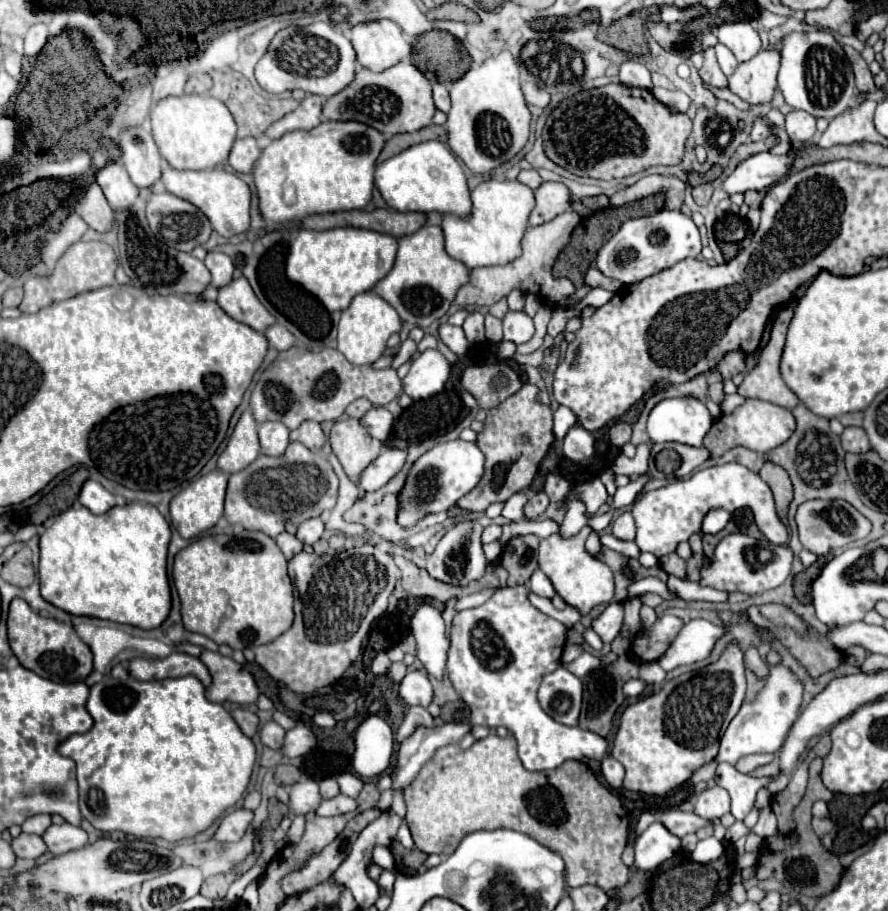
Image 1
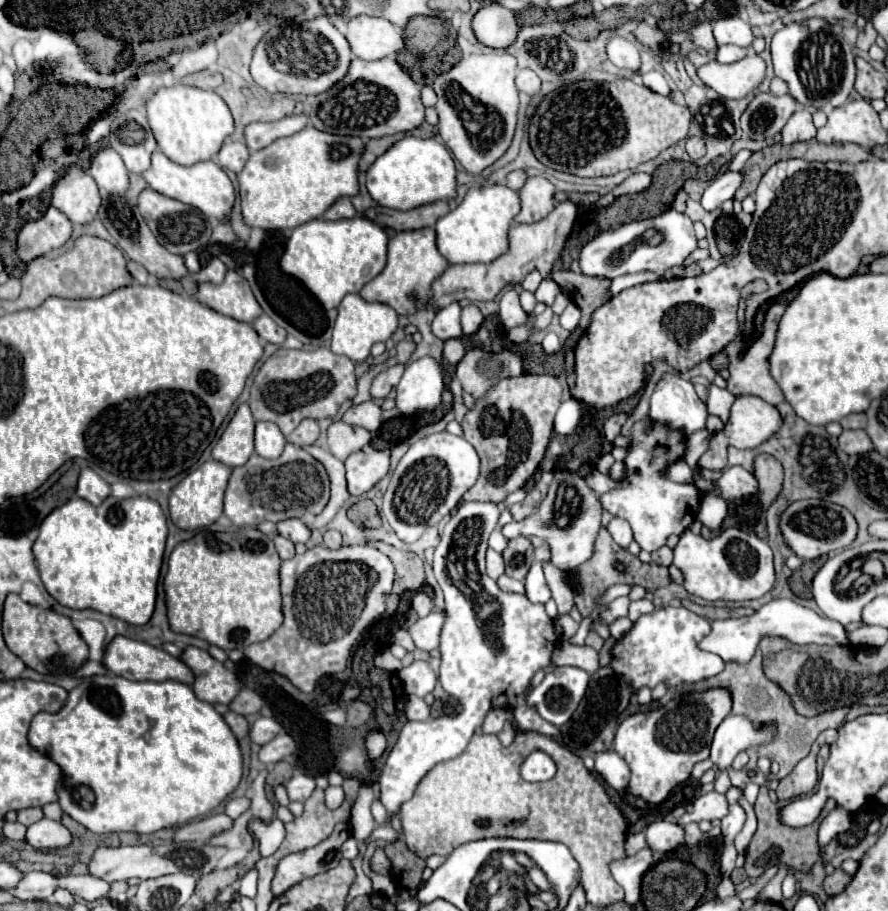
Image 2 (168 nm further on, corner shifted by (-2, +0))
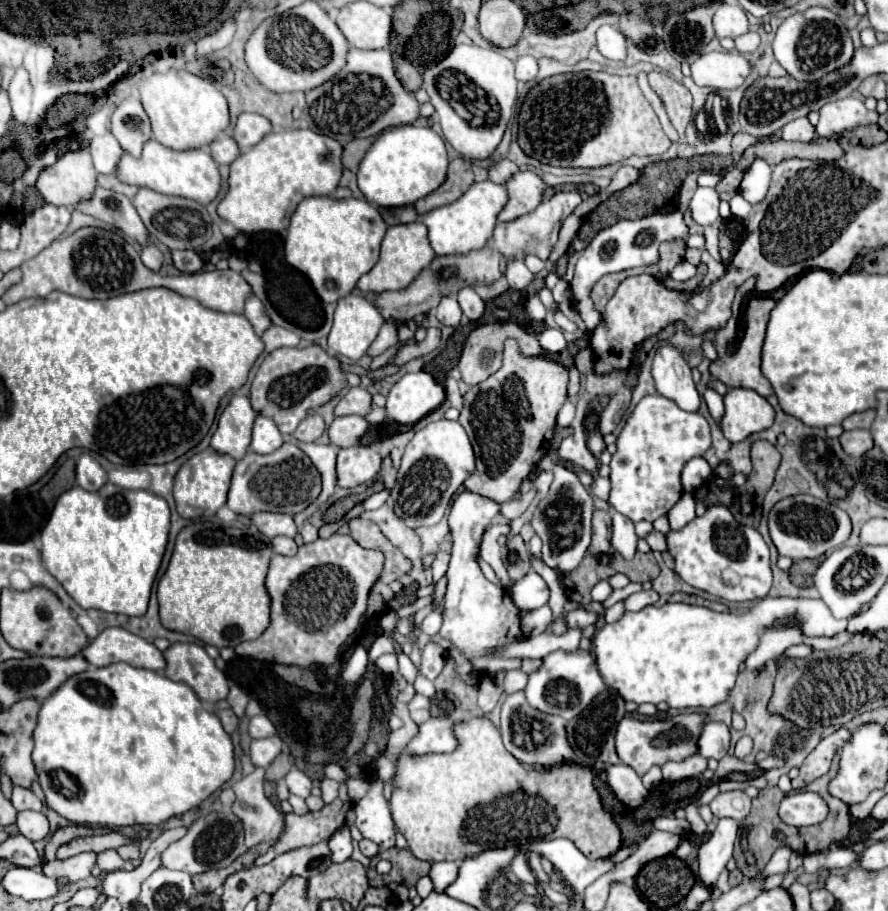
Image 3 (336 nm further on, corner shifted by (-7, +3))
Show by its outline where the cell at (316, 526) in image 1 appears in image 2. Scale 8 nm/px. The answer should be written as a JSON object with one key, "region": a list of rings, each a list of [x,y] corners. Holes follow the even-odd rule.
{"region":[[[287,520],[287,522],[279,522],[277,524],[277,530],[279,530],[279,534],[281,536],[285,536],[285,538],[289,538],[291,542],[307,542],[309,538],[311,538],[311,528],[307,526],[307,524],[303,524],[301,520]]]}

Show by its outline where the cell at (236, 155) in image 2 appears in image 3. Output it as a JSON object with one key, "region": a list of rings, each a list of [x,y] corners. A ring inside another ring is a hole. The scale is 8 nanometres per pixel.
{"region":[[[222,135],[218,139],[214,139],[210,145],[210,155],[216,163],[222,163],[222,165],[230,165],[232,159],[236,159],[236,155],[240,155],[240,149],[236,147],[236,141],[228,135]]]}

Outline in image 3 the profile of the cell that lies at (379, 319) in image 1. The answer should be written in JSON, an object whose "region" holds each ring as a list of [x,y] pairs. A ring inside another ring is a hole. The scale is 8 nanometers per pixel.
{"region":[[[350,293],[344,299],[338,299],[334,325],[328,335],[328,349],[336,355],[358,361],[366,355],[382,323],[382,315],[366,297]]]}

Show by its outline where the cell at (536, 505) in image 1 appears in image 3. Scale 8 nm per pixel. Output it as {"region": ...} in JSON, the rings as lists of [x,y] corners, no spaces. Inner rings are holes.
{"region":[[[522,497],[514,499],[514,501],[508,501],[508,503],[502,503],[500,505],[500,515],[506,517],[506,519],[516,519],[524,513],[526,505],[528,505],[528,499],[522,499]]]}

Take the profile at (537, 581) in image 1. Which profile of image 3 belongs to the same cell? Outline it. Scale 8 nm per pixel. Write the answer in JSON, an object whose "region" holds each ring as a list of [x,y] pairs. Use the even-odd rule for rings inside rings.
{"region":[[[528,571],[528,575],[524,575],[512,585],[510,597],[520,611],[532,611],[548,603],[548,587],[540,579],[540,575]]]}

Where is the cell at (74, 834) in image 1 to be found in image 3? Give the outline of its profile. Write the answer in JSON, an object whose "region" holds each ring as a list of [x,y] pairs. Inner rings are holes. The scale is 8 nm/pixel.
{"region":[[[18,811],[18,815],[16,815],[16,827],[30,841],[44,839],[50,833],[46,815],[44,813],[36,813],[36,811]]]}

